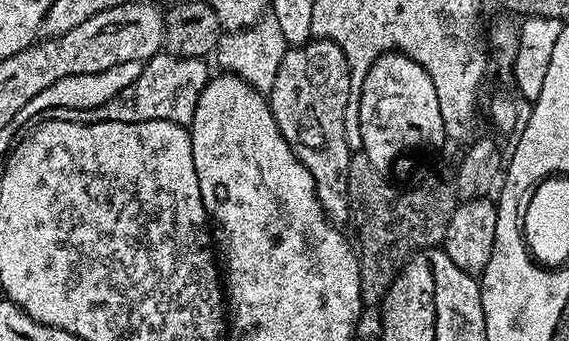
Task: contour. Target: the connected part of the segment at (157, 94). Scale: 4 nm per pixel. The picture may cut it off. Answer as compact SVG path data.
M159 53L154 58L148 59L139 70L136 80L125 93L99 107L93 107L87 111L77 112L77 120L84 123L103 123L106 121L120 121L121 123L139 123L140 121L168 121L169 123L181 123L189 125L194 122L196 105L200 101L200 93L204 93L207 83L212 78L212 71L206 68L205 58L186 57L179 59L178 56L169 53Z

